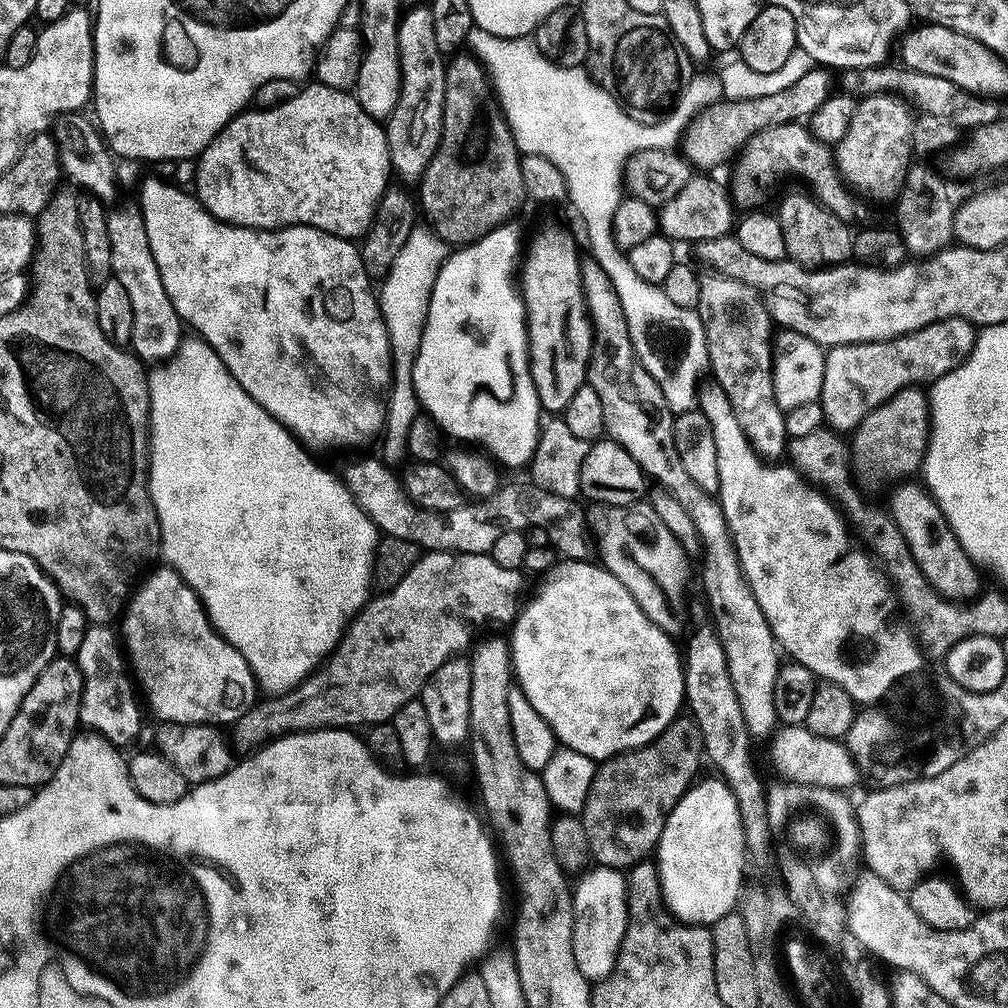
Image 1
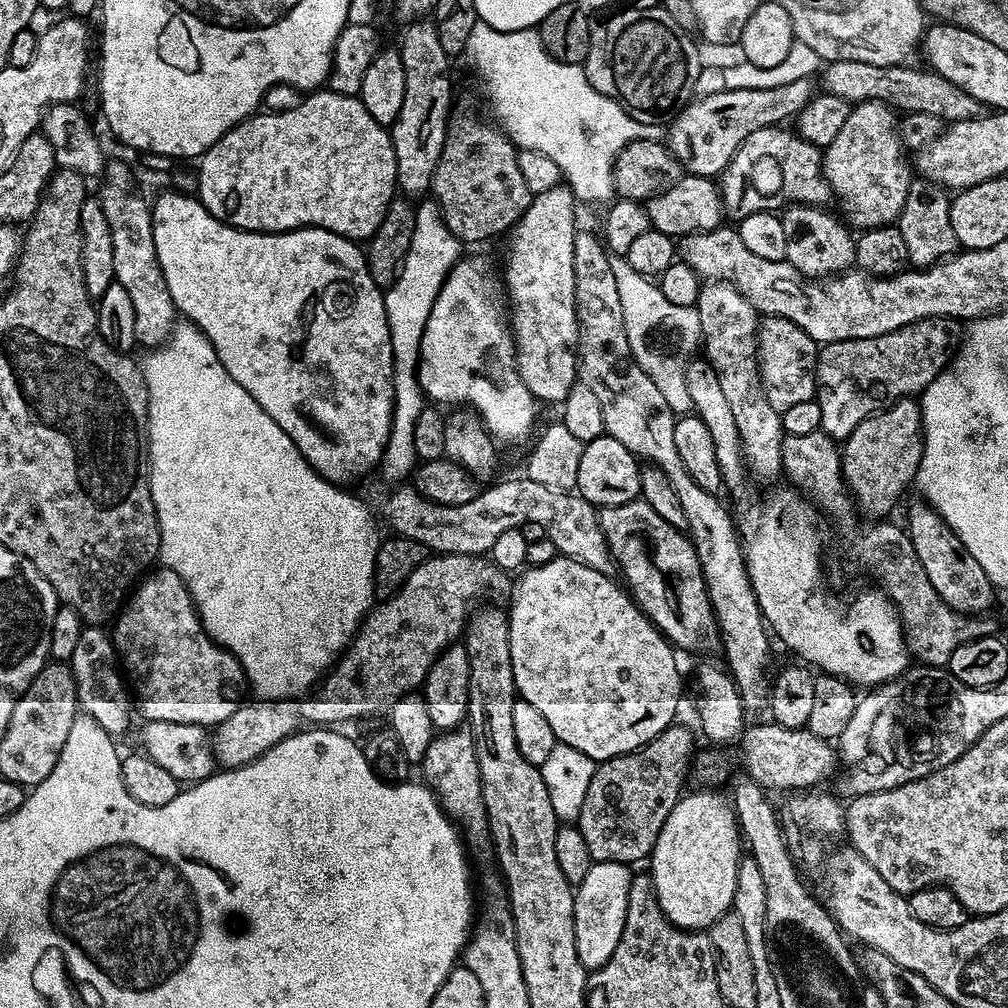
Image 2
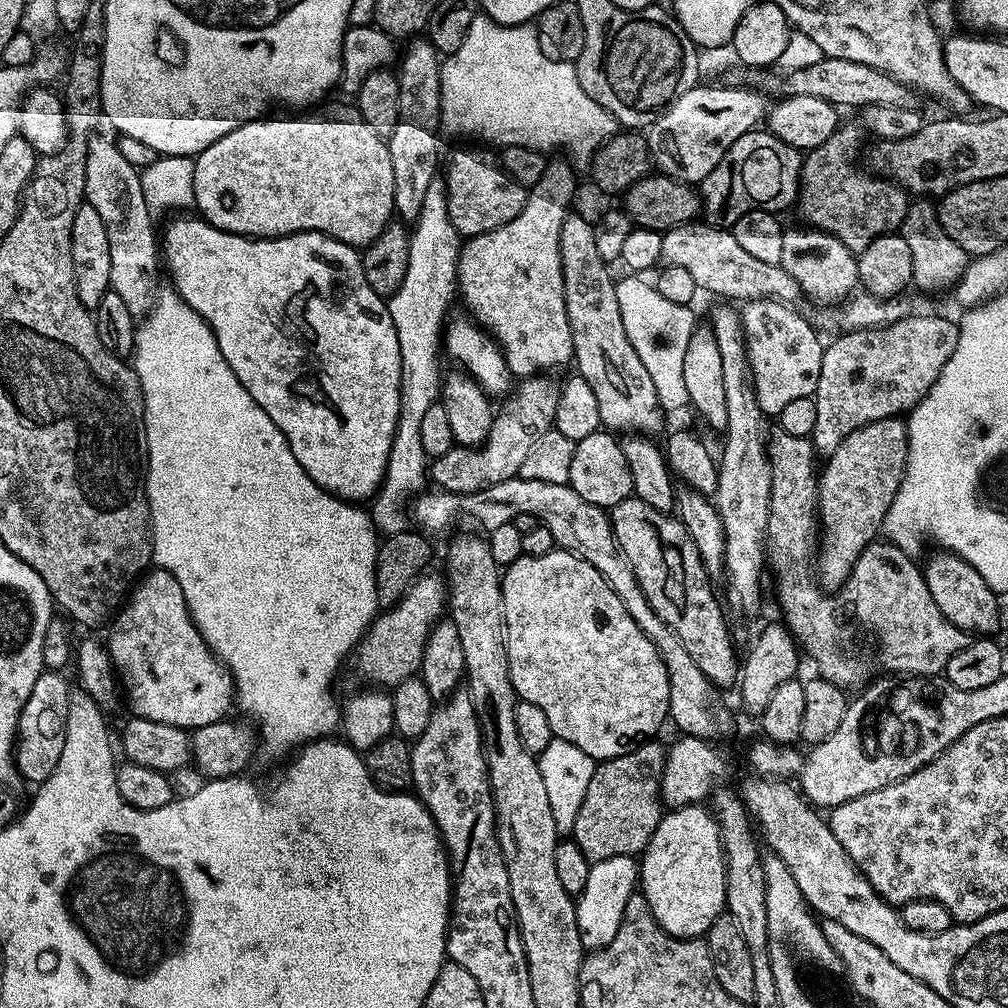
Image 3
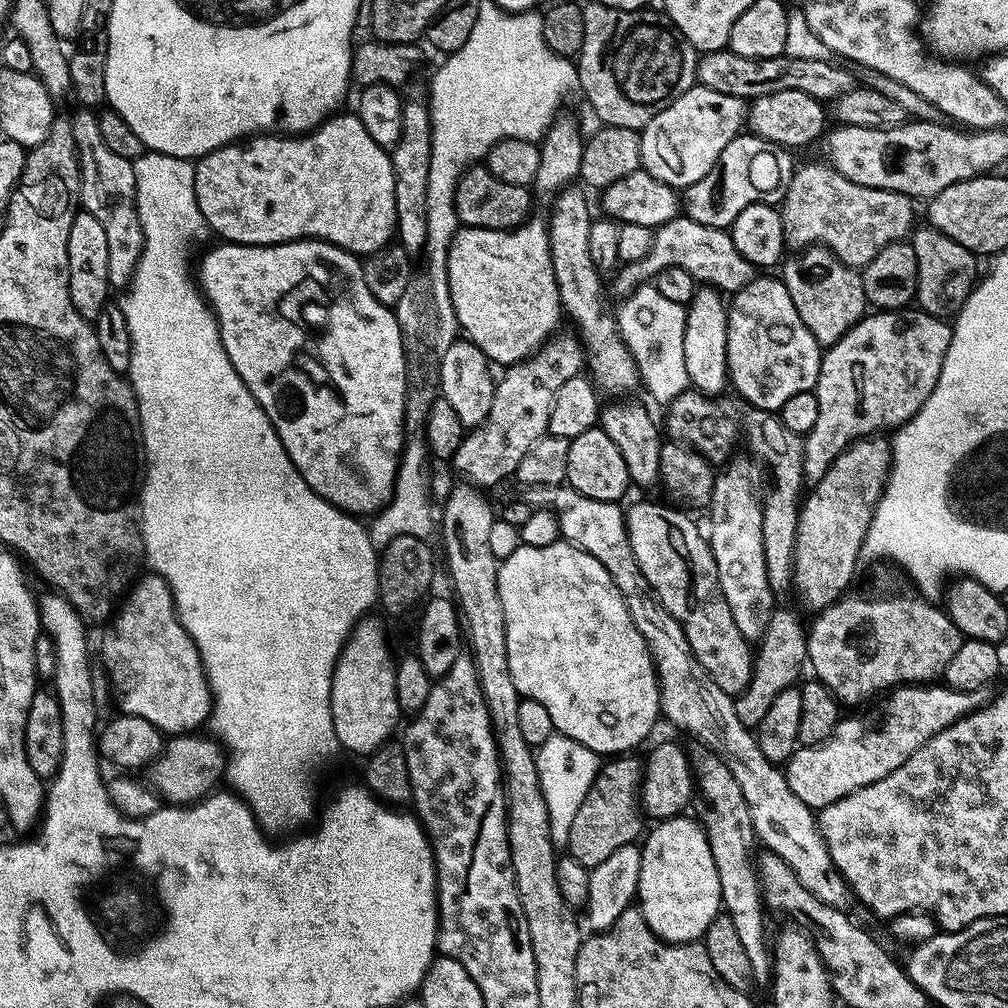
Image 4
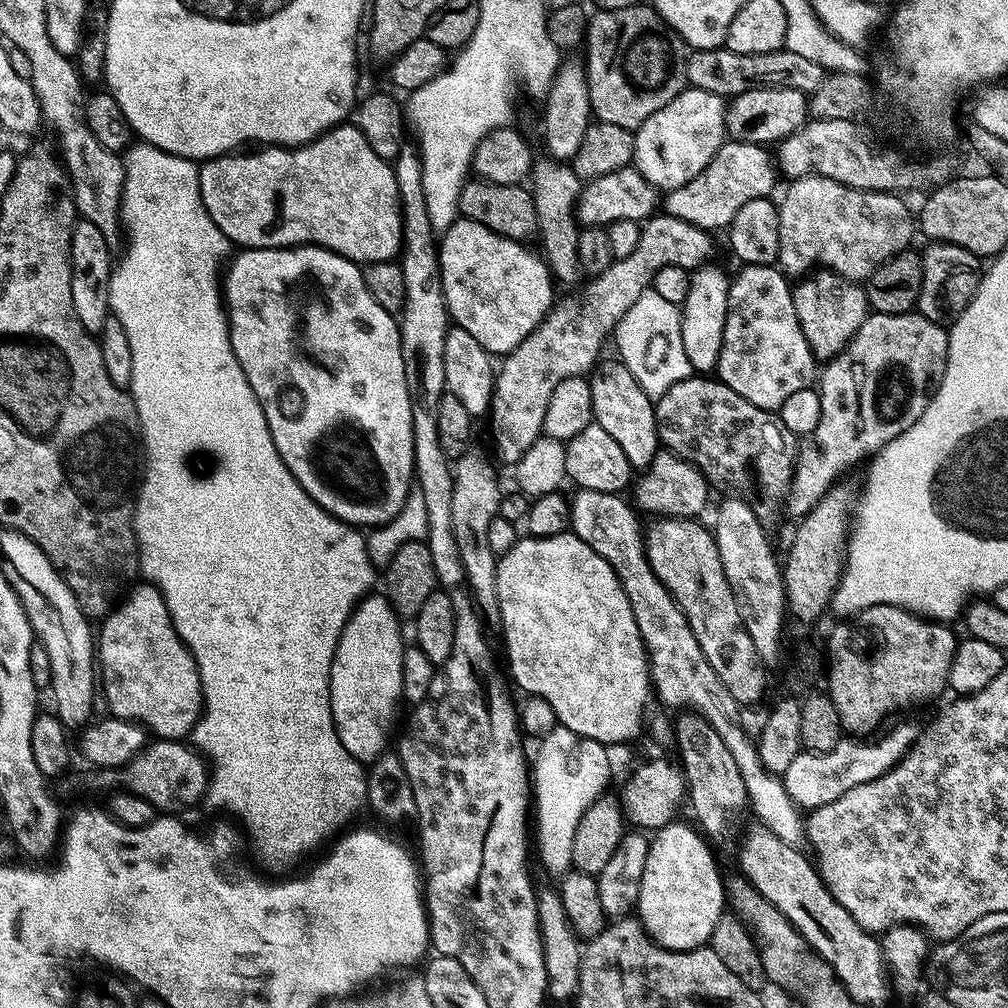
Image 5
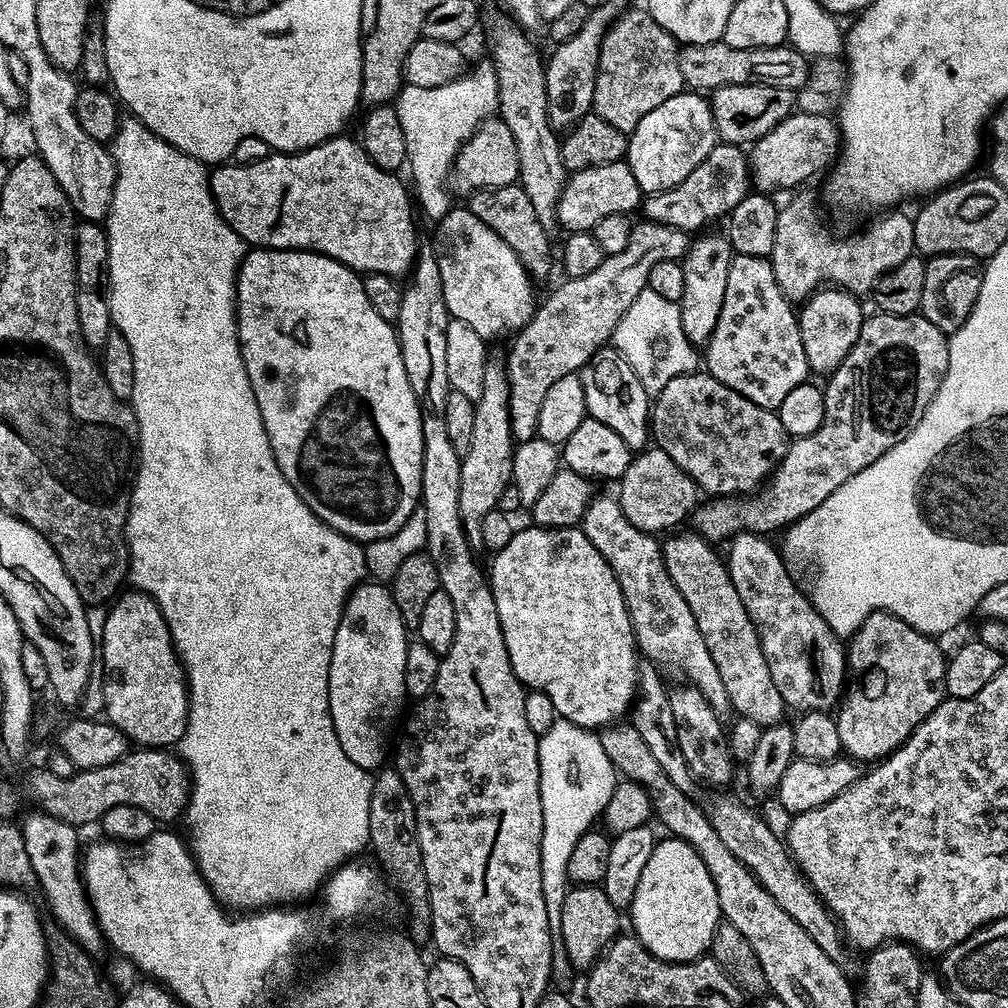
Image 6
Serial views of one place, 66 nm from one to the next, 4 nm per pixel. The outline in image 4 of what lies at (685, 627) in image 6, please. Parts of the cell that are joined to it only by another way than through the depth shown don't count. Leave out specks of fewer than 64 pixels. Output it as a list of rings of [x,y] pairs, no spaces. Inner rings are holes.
[[[558,484],[525,487],[523,491],[523,503],[531,504],[533,509],[547,508],[553,512],[560,536],[569,544],[577,544],[586,550],[586,554],[594,554],[594,558],[606,566],[610,578],[614,578],[614,586],[618,586],[630,610],[634,626],[638,626],[638,634],[642,634],[647,642],[656,663],[663,719],[692,736],[698,736],[703,745],[723,756],[734,778],[738,778],[742,794],[746,794],[746,806],[750,806],[750,818],[754,818],[757,841],[784,859],[816,898],[835,908],[851,909],[851,904],[854,904],[852,887],[832,861],[832,854],[820,833],[817,813],[808,808],[794,790],[790,790],[787,775],[768,760],[766,754],[762,754],[753,729],[738,722],[733,697],[726,695],[722,686],[718,686],[718,682],[714,682],[711,674],[700,665],[698,658],[694,658],[682,626],[674,614],[664,609],[650,582],[646,582],[630,546],[624,521],[625,509],[615,500],[602,502],[598,498],[586,498],[586,494],[578,494],[573,488]]]

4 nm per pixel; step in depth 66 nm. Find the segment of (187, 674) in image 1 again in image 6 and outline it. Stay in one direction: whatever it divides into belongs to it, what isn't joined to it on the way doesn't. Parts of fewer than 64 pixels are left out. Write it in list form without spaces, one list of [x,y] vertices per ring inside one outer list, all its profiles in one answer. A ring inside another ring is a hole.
[[[135,590],[126,592],[111,601],[106,611],[106,622],[102,626],[102,638],[98,642],[99,659],[104,659],[103,715],[109,724],[122,730],[122,734],[133,745],[168,750],[179,745],[188,721],[188,682],[184,675],[184,665],[176,655],[166,618],[162,618],[162,610],[154,598]]]

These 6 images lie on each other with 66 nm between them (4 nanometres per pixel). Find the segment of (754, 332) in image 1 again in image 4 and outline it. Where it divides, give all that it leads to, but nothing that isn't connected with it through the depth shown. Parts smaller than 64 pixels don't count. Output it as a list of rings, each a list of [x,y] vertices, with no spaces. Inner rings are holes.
[[[732,458],[727,461],[726,467],[717,475],[714,482],[714,490],[712,491],[712,503],[710,505],[710,513],[712,512],[712,532],[708,536],[708,544],[712,547],[712,553],[714,554],[714,562],[718,566],[718,582],[722,586],[722,594],[726,598],[726,602],[730,606],[730,614],[734,614],[734,623],[738,625],[738,630],[742,630],[742,634],[749,642],[759,641],[763,636],[765,628],[768,627],[772,616],[772,599],[774,599],[774,593],[770,582],[768,581],[768,575],[766,574],[766,554],[764,553],[764,547],[762,546],[762,500],[758,495],[758,484],[756,488],[756,480],[752,477],[752,468],[744,460],[736,460]]]

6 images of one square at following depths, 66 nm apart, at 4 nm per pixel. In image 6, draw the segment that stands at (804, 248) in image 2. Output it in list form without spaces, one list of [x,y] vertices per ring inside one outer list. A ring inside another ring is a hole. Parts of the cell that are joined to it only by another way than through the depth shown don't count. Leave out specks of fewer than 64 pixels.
[[[821,286],[803,301],[799,309],[800,333],[802,334],[802,350],[806,350],[806,362],[813,373],[831,374],[842,366],[846,354],[858,342],[858,334],[866,319],[866,312],[860,309],[855,295],[835,286]]]

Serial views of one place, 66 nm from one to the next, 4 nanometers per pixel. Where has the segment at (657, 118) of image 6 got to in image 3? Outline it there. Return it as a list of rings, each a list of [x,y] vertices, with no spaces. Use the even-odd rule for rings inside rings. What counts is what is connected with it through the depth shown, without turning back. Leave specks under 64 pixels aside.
[[[697,86],[686,90],[686,94],[669,104],[647,129],[653,165],[663,175],[683,180],[689,186],[699,185],[706,174],[710,174],[710,170],[722,162],[726,150],[730,150],[730,146],[734,146],[742,134],[753,131],[759,125],[756,124],[759,120],[761,123],[767,117],[770,104],[764,101],[767,99],[759,91],[748,86],[723,87]]]

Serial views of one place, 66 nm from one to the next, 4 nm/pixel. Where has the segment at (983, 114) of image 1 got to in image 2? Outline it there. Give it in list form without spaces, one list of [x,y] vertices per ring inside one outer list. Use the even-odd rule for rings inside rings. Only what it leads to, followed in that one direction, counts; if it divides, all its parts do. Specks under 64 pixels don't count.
[[[833,60],[823,65],[819,83],[824,83],[823,91],[830,96],[847,100],[849,105],[861,104],[863,100],[877,100],[883,104],[891,104],[893,109],[901,113],[921,112],[934,114],[941,122],[953,120],[974,120],[981,115],[982,105],[966,90],[954,86],[954,82],[946,82],[931,70],[923,67],[912,68],[902,64],[890,66],[874,66],[870,62],[850,62],[849,60]]]

